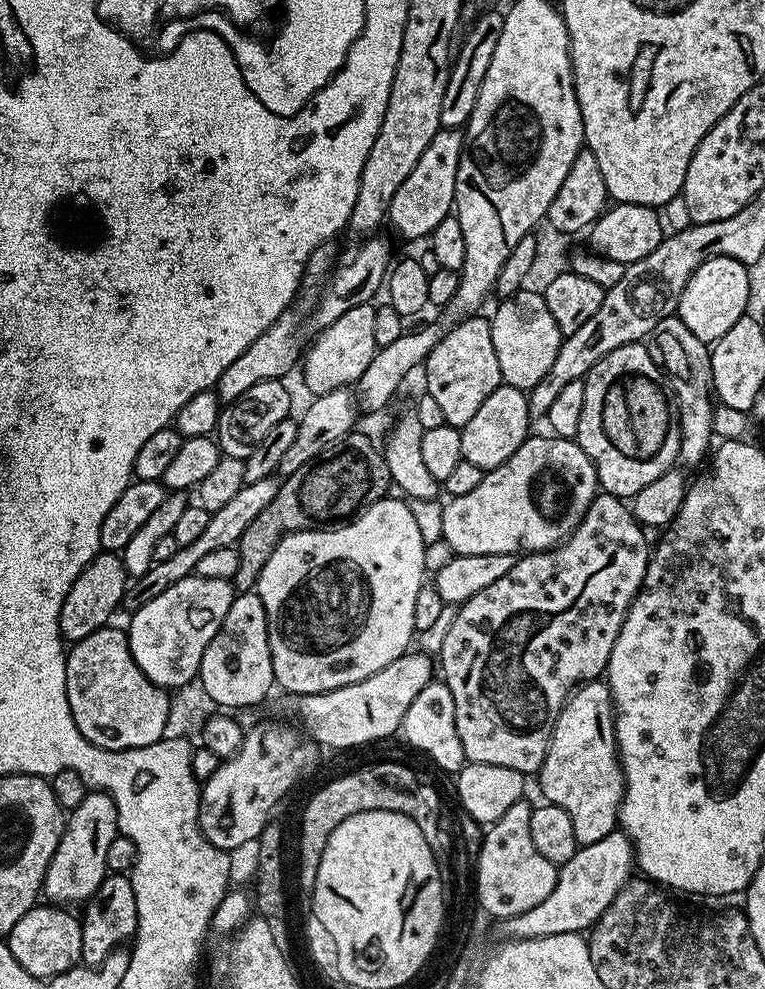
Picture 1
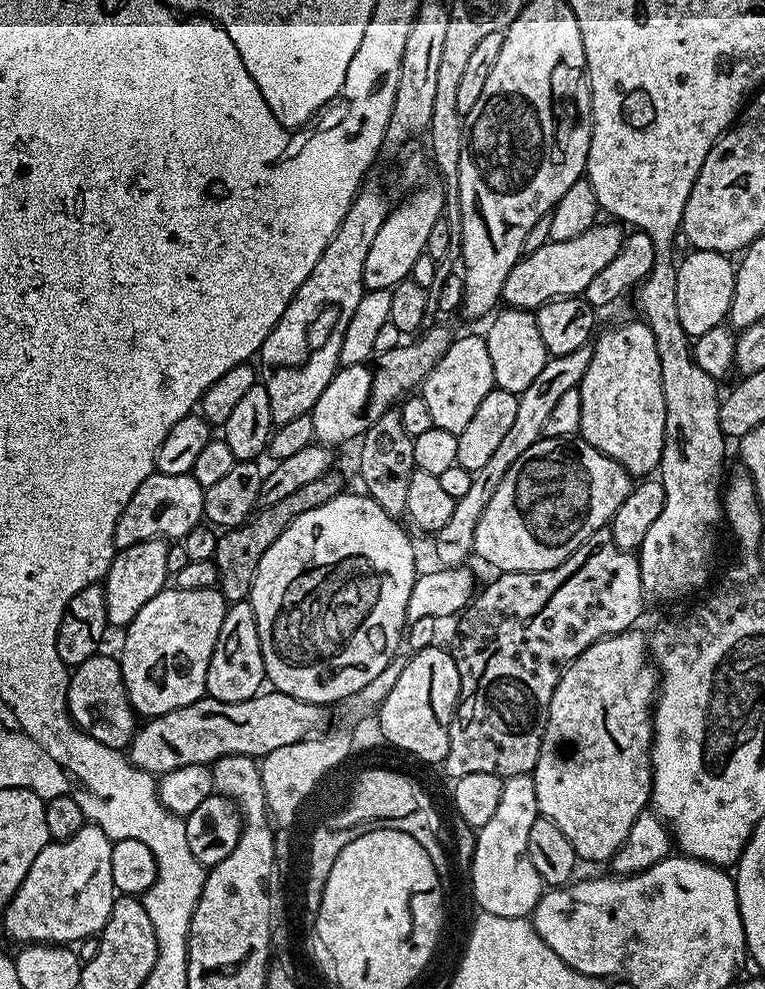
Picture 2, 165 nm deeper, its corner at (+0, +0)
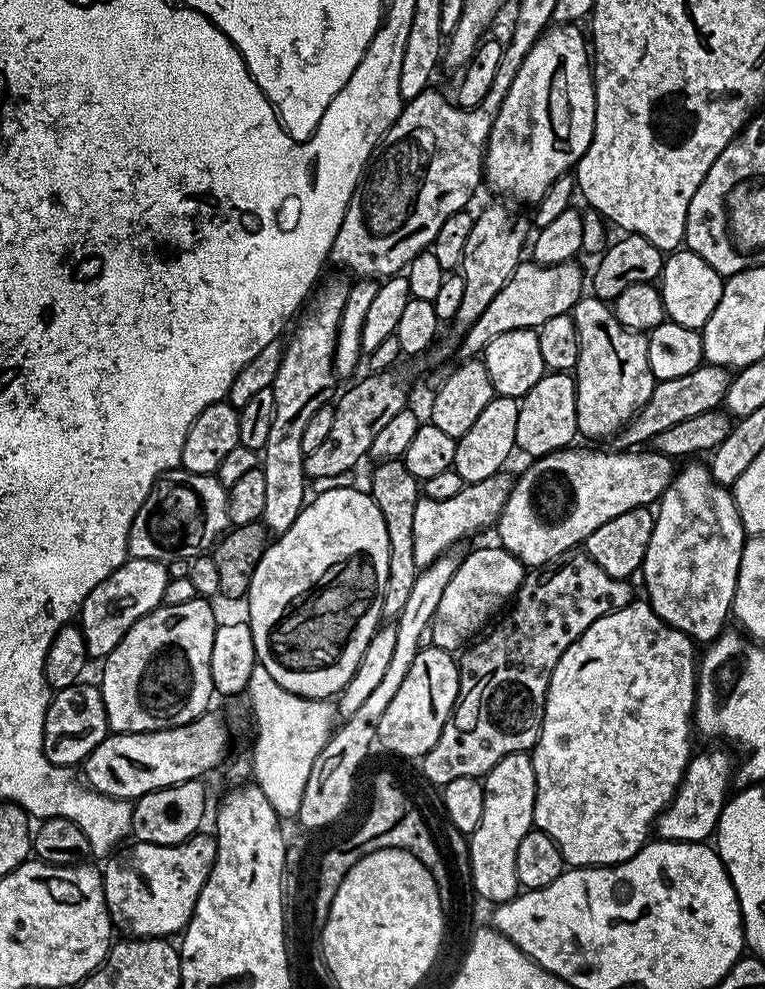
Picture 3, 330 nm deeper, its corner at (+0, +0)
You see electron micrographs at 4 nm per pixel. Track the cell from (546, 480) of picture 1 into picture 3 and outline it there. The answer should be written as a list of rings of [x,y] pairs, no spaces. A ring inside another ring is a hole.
[[[569,446],[560,448],[557,452],[551,452],[545,456],[537,456],[531,461],[532,464],[519,477],[515,477],[510,492],[510,498],[506,500],[506,506],[500,512],[500,518],[494,525],[494,532],[500,535],[498,540],[499,547],[505,548],[510,554],[514,554],[514,558],[518,558],[525,566],[539,566],[548,564],[552,560],[558,559],[575,549],[577,546],[583,545],[584,540],[590,534],[594,534],[594,530],[598,530],[598,526],[602,526],[602,522],[610,522],[610,518],[618,518],[618,514],[626,514],[626,510],[634,510],[635,508],[646,508],[655,505],[659,501],[660,496],[667,487],[670,486],[673,476],[678,471],[673,457],[663,456],[662,453],[655,450],[615,450],[616,452],[599,452],[596,448],[576,448],[577,446]]]

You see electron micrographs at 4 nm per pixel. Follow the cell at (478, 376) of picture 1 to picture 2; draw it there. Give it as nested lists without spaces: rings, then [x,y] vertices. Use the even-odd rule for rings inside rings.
[[[483,335],[460,336],[453,339],[452,345],[438,358],[434,370],[424,379],[422,394],[430,410],[432,427],[450,430],[459,434],[466,430],[470,418],[478,411],[482,398],[490,394],[495,385],[494,362],[490,362],[488,341]]]

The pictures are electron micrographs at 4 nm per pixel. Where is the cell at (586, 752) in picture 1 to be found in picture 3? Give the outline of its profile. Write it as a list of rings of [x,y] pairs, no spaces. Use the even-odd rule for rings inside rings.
[[[633,599],[631,604],[624,608],[613,608],[586,634],[582,634],[558,658],[558,666],[554,666],[554,674],[550,674],[550,686],[544,703],[544,721],[540,737],[536,747],[531,749],[530,755],[534,762],[534,774],[536,775],[536,797],[534,798],[533,825],[539,831],[550,834],[562,850],[562,858],[565,865],[573,868],[607,868],[614,864],[621,864],[644,845],[649,843],[650,833],[653,831],[656,818],[667,808],[668,804],[676,796],[680,783],[684,778],[684,771],[688,768],[688,762],[694,755],[692,748],[692,736],[694,737],[694,713],[696,710],[696,678],[698,675],[698,648],[694,641],[682,630],[668,625],[655,613],[651,605],[643,599]]]

